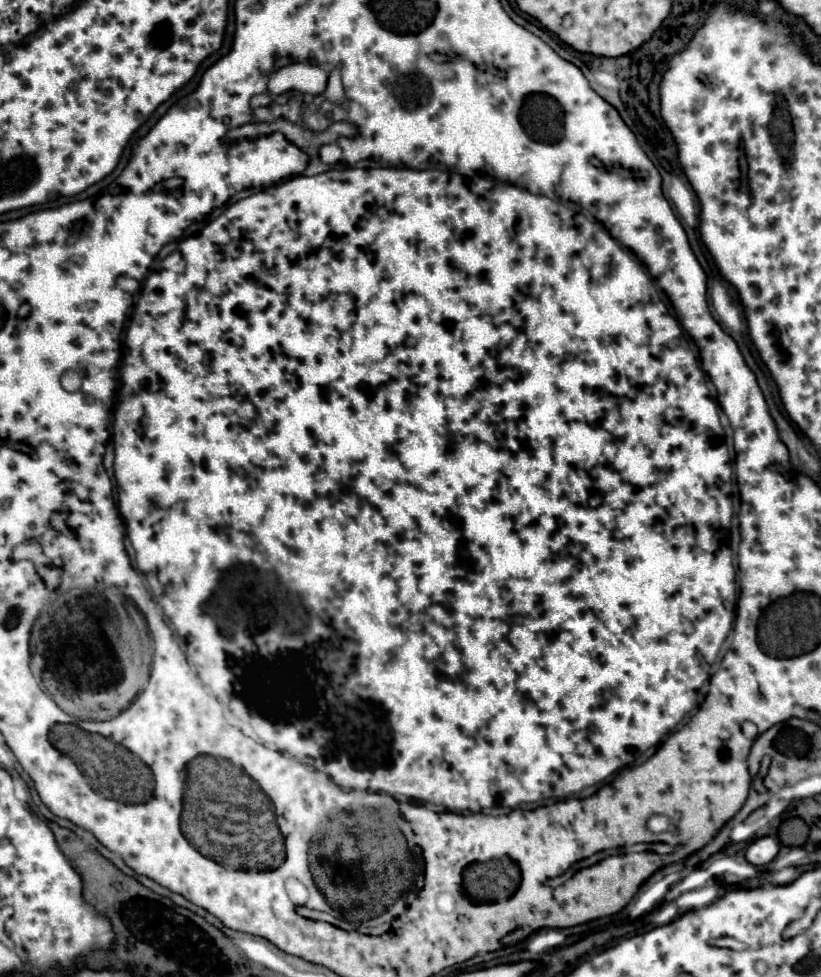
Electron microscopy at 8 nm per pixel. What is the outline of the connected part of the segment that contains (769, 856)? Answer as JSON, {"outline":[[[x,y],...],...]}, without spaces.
{"outline":[[[760,837],[746,849],[746,859],[752,865],[768,865],[780,851],[780,843],[774,837]]]}

